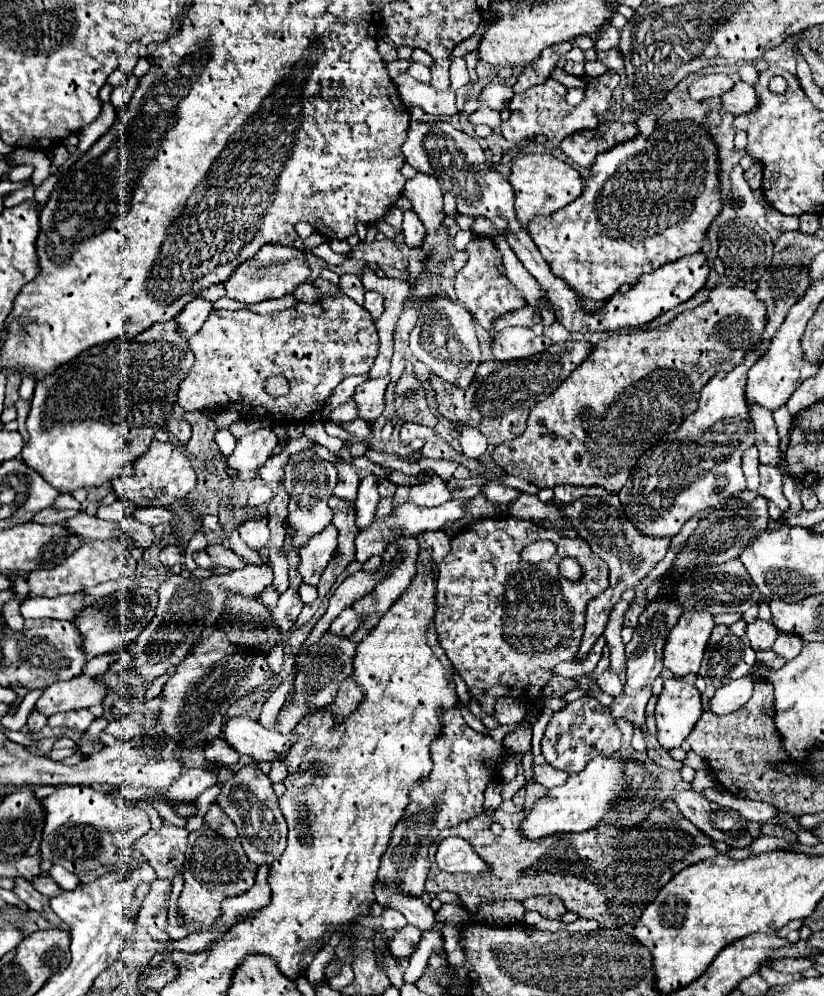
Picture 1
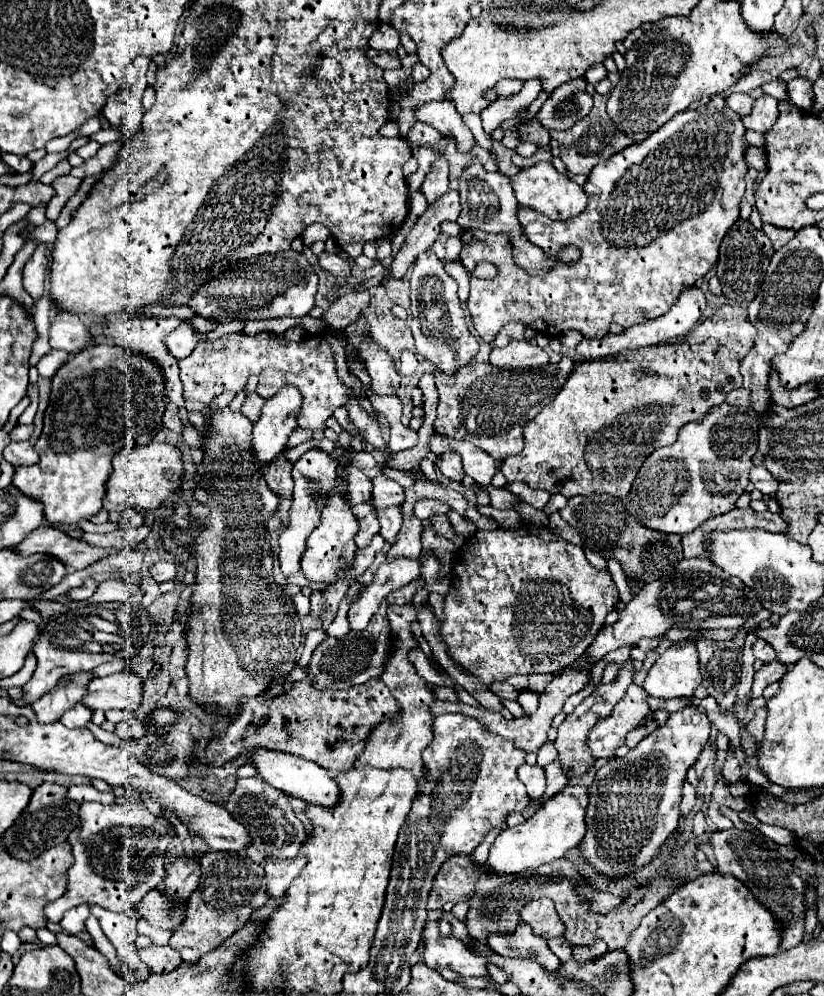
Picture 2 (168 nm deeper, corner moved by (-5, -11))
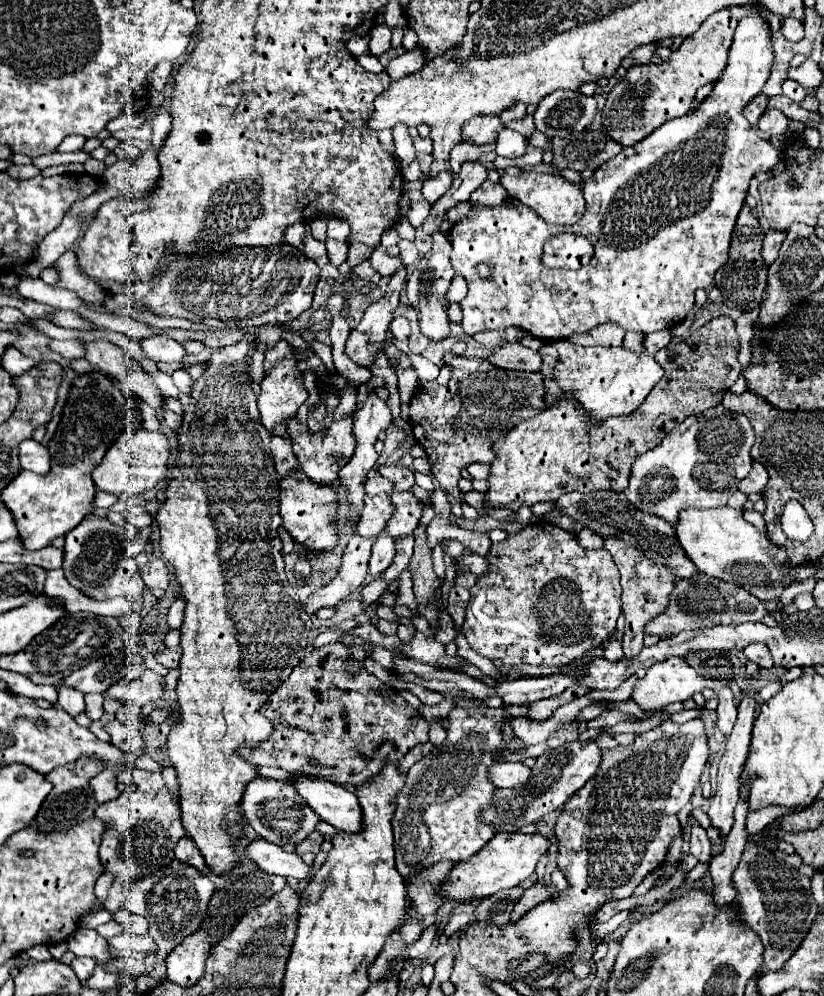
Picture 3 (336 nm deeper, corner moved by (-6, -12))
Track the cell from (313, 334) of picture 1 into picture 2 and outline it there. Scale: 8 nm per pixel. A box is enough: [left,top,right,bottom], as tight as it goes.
[179,331,347,431]

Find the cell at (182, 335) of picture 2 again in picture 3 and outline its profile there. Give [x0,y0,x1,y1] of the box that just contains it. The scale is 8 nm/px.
[140,334,186,362]

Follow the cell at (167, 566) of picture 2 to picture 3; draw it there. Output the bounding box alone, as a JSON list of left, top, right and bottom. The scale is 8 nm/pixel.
[140,560,168,588]

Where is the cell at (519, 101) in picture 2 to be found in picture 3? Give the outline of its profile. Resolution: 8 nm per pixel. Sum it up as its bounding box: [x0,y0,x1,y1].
[462,116,504,146]

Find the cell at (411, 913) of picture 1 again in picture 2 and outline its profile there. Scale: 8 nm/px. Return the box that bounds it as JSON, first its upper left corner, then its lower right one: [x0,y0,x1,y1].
[421,921,485,977]

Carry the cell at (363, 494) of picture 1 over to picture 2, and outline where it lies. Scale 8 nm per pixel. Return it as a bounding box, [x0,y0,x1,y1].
[373,475,405,511]

